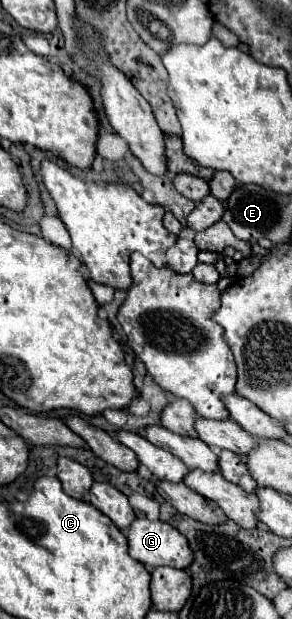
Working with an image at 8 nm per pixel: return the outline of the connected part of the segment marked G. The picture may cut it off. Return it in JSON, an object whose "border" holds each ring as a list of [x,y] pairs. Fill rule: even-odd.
{"border":[[[137,517],[129,531],[129,555],[143,563],[149,571],[161,565],[187,569],[191,565],[191,547],[187,539],[169,523]]]}

